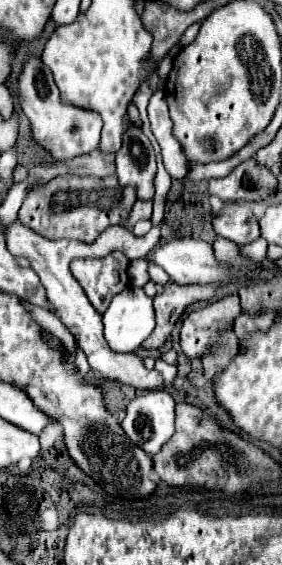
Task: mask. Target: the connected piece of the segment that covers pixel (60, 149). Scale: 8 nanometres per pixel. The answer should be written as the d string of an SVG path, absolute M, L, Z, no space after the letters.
M30 59L18 79L18 103L30 125L30 143L40 145L52 159L70 161L80 155L88 155L100 145L102 119L98 111L84 109L78 105L68 105L60 97L60 89L54 83L52 71L38 59Z

